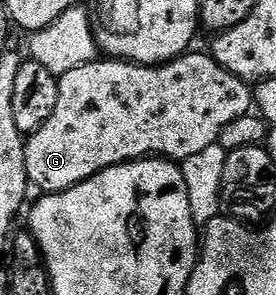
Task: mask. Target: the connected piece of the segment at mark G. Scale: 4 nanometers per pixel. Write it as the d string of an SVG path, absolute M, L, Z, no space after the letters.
M188 51L186 54L178 56L175 60L170 60L167 64L158 66L148 66L146 64L133 64L129 60L116 60L114 58L96 58L88 64L77 66L73 70L69 70L65 75L59 77L59 93L57 94L57 106L53 110L53 114L49 118L49 122L45 122L45 126L41 126L41 130L30 133L26 137L23 149L25 150L25 170L27 171L27 179L32 185L35 184L43 194L53 192L64 192L73 186L77 186L81 182L85 182L89 178L96 176L101 170L112 168L118 164L127 164L131 160L145 160L151 157L166 158L176 162L182 162L193 158L193 154L205 150L205 146L213 146L219 143L219 135L221 130L225 130L225 126L229 126L229 122L233 122L236 118L248 115L253 108L253 88L247 81L237 78L229 70L225 70L214 56L206 51L195 52Z

